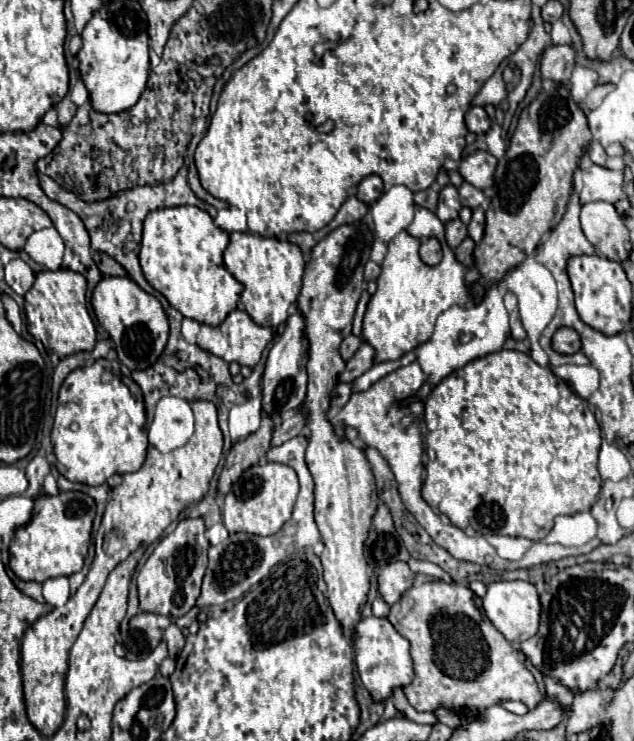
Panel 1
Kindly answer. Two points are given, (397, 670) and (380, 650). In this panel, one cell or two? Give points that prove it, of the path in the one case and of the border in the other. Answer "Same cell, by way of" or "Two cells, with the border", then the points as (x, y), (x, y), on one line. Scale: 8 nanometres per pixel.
Same cell, by way of (394, 658)

